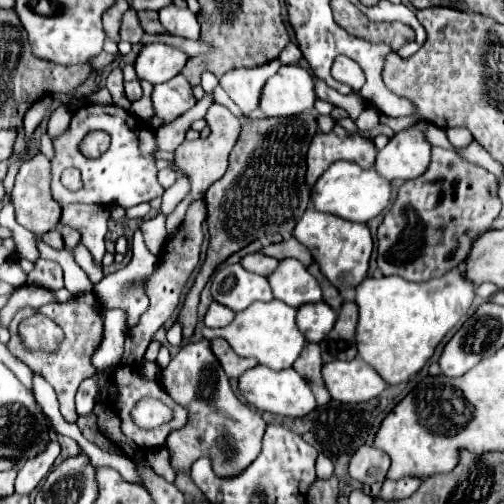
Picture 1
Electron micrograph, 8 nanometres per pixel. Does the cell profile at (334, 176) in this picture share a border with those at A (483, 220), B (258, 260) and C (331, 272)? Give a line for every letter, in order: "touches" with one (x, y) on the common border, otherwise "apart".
A: touches (389, 206)
B: apart
C: touches (336, 215)

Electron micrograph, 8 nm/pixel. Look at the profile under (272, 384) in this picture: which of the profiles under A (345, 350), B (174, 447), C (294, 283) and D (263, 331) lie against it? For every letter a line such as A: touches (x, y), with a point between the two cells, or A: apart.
A: apart
B: touches (254, 406)
C: apart
D: touches (273, 368)

